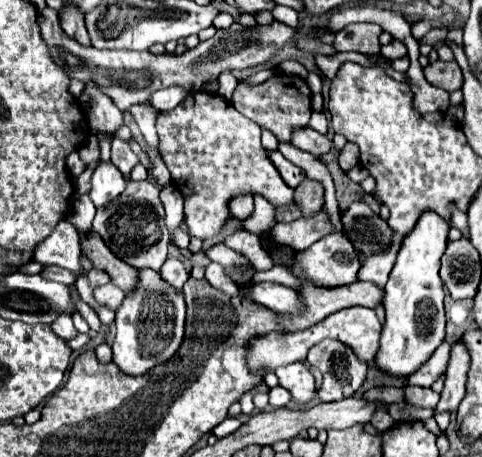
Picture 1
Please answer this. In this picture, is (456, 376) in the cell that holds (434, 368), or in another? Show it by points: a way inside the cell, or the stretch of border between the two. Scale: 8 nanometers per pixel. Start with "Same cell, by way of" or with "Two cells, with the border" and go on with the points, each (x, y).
Two cells, with the border (445, 373), (451, 358), (451, 351), (453, 350), (454, 342)

